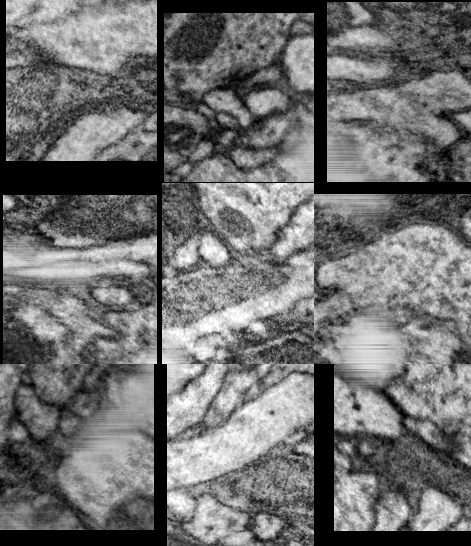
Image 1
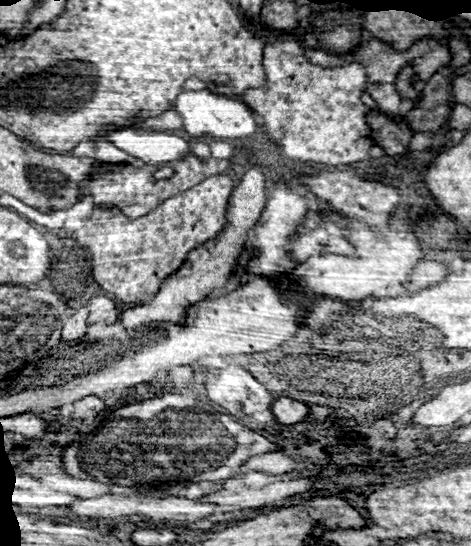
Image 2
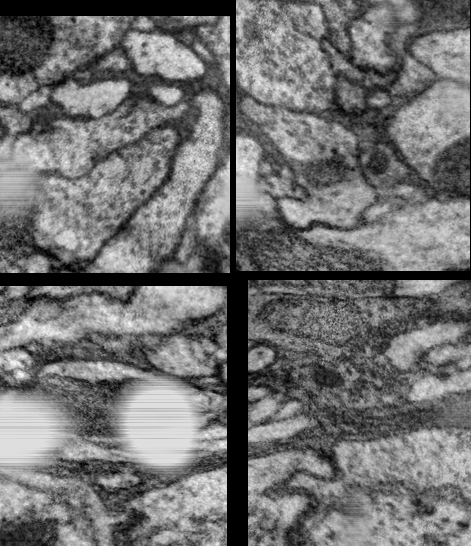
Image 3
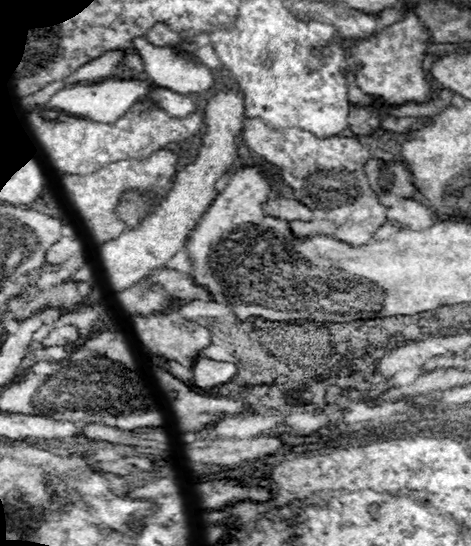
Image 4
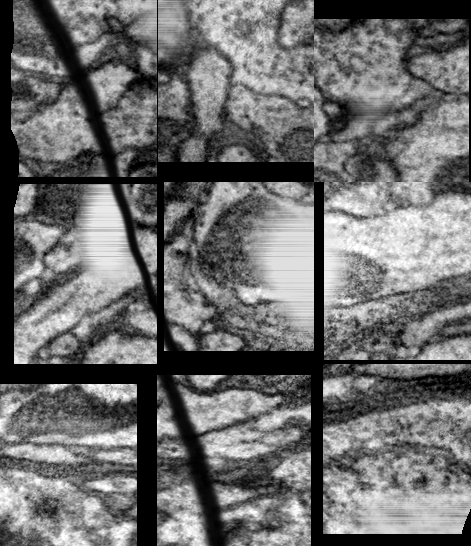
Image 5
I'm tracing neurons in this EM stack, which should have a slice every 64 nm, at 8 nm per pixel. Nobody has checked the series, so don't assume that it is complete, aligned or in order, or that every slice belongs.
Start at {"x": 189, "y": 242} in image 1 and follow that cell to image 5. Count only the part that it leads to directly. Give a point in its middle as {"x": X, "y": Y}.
{"x": 64, "y": 259}

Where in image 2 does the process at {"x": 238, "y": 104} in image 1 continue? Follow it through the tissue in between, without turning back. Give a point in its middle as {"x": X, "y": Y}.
{"x": 108, "y": 152}

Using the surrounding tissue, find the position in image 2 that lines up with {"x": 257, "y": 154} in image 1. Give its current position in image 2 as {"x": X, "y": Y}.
{"x": 151, "y": 196}

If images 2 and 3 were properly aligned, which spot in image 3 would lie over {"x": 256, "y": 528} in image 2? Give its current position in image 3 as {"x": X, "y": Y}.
{"x": 218, "y": 475}

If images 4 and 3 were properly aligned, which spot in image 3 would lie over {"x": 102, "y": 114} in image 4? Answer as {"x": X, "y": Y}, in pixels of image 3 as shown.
{"x": 93, "y": 109}

